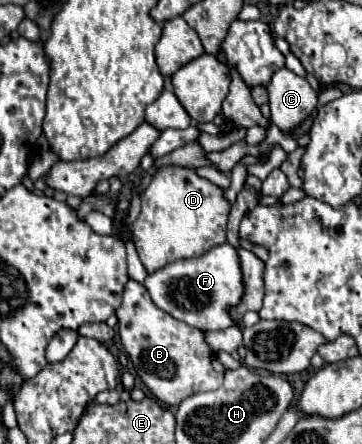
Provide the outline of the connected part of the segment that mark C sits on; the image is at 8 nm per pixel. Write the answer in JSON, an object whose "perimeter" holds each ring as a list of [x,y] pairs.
{"perimeter":[[[289,69],[275,71],[267,91],[273,113],[271,123],[275,123],[283,133],[289,133],[293,127],[297,127],[317,105],[317,95],[305,77],[299,77]]]}

